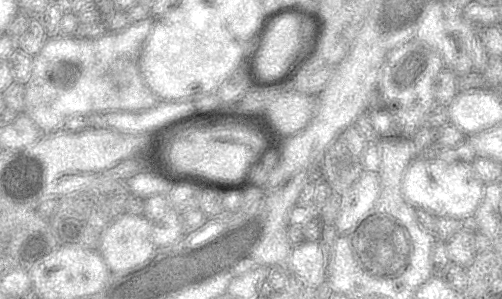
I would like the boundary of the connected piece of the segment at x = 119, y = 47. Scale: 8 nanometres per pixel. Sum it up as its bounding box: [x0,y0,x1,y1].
[23,18,160,134]

